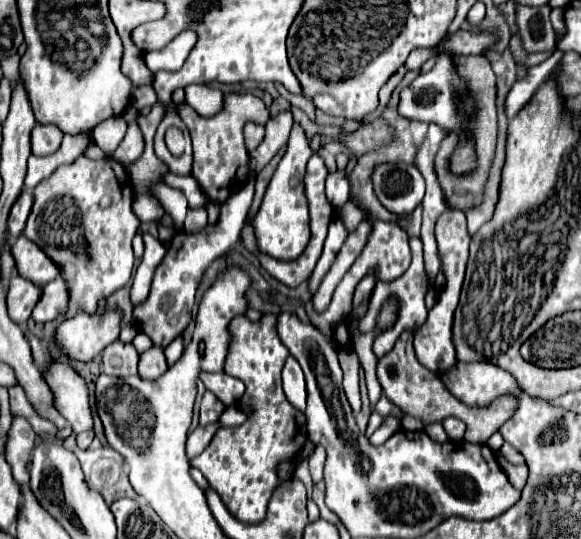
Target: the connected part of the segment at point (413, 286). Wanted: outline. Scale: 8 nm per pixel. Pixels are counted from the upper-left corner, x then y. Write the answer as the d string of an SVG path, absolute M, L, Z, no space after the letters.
M411 244L411 254L413 254L411 266L407 268L407 272L405 272L403 276L399 276L397 280L387 282L387 284L385 284L385 282L379 282L379 284L373 288L371 302L369 302L369 310L367 310L365 318L363 318L361 324L359 324L359 328L361 328L363 332L375 330L375 328L377 328L377 316L379 316L379 312L381 312L381 306L383 306L387 300L391 300L391 298L397 300L397 320L395 320L395 324L393 324L391 328L385 328L383 334L379 334L379 340L373 342L373 352L377 354L377 358L381 358L383 354L387 354L387 352L393 348L395 340L399 338L399 334L401 334L405 328L417 330L417 328L425 322L425 318L427 318L425 292L427 292L429 282L427 282L427 274L425 274L425 268L423 268L423 246L421 246L421 244Z

